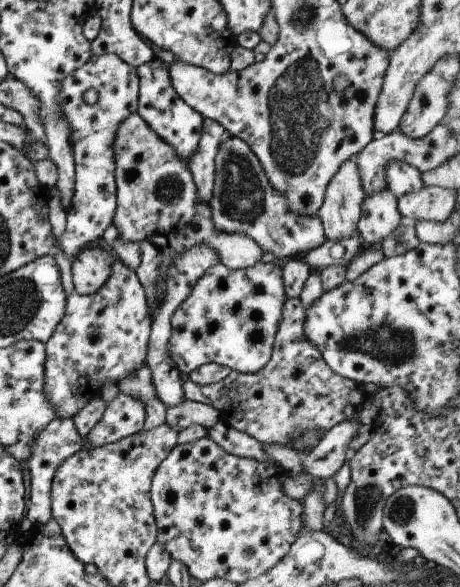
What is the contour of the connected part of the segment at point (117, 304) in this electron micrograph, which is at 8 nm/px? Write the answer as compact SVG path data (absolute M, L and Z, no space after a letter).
M116 259L110 277L96 292L67 296L65 312L45 343L45 391L58 418L72 419L87 401L100 397L106 383L120 381L146 365L152 313L135 271Z

